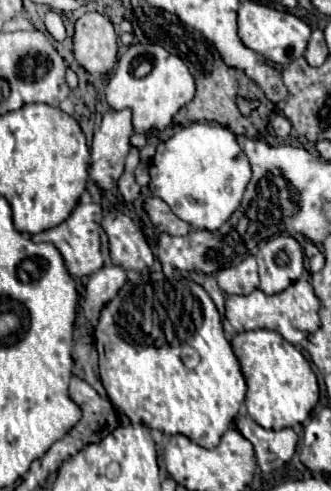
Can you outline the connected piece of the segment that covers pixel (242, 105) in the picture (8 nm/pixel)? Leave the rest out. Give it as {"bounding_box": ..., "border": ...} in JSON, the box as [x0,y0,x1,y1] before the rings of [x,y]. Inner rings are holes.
{"bounding_box":[237,97,261,117],"border":[[[237,97],[237,107],[239,107],[241,115],[245,115],[245,117],[249,117],[249,113],[255,111],[259,105],[261,105],[261,103],[259,103],[257,99],[243,99],[243,97]]]}

